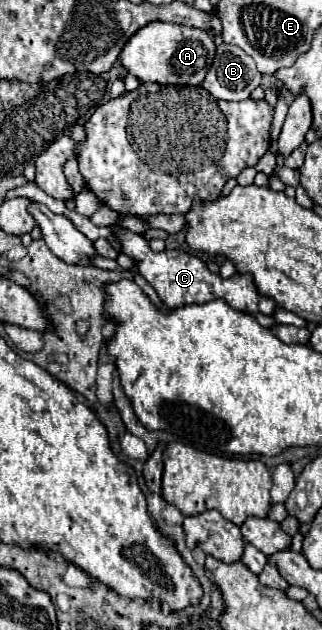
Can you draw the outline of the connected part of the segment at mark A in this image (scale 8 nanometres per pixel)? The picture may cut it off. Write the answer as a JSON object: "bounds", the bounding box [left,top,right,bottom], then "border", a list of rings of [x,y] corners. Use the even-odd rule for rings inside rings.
{"bounds":[119,21,215,85],"border":[[[151,21],[149,25],[143,25],[137,33],[133,33],[133,37],[129,37],[119,61],[141,83],[201,85],[205,73],[213,63],[213,57],[215,43],[207,31],[165,21]]]}

